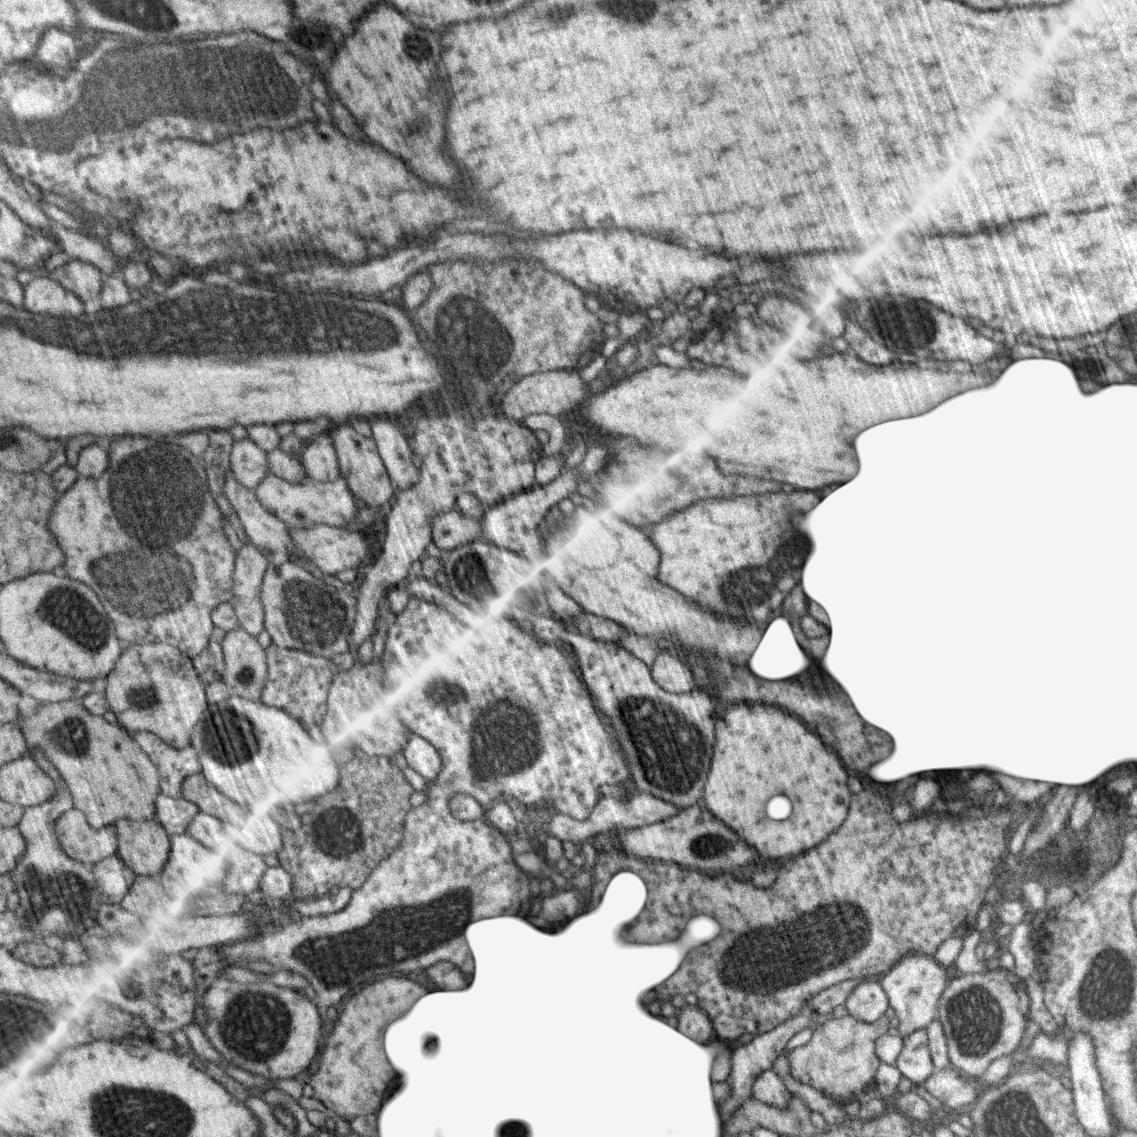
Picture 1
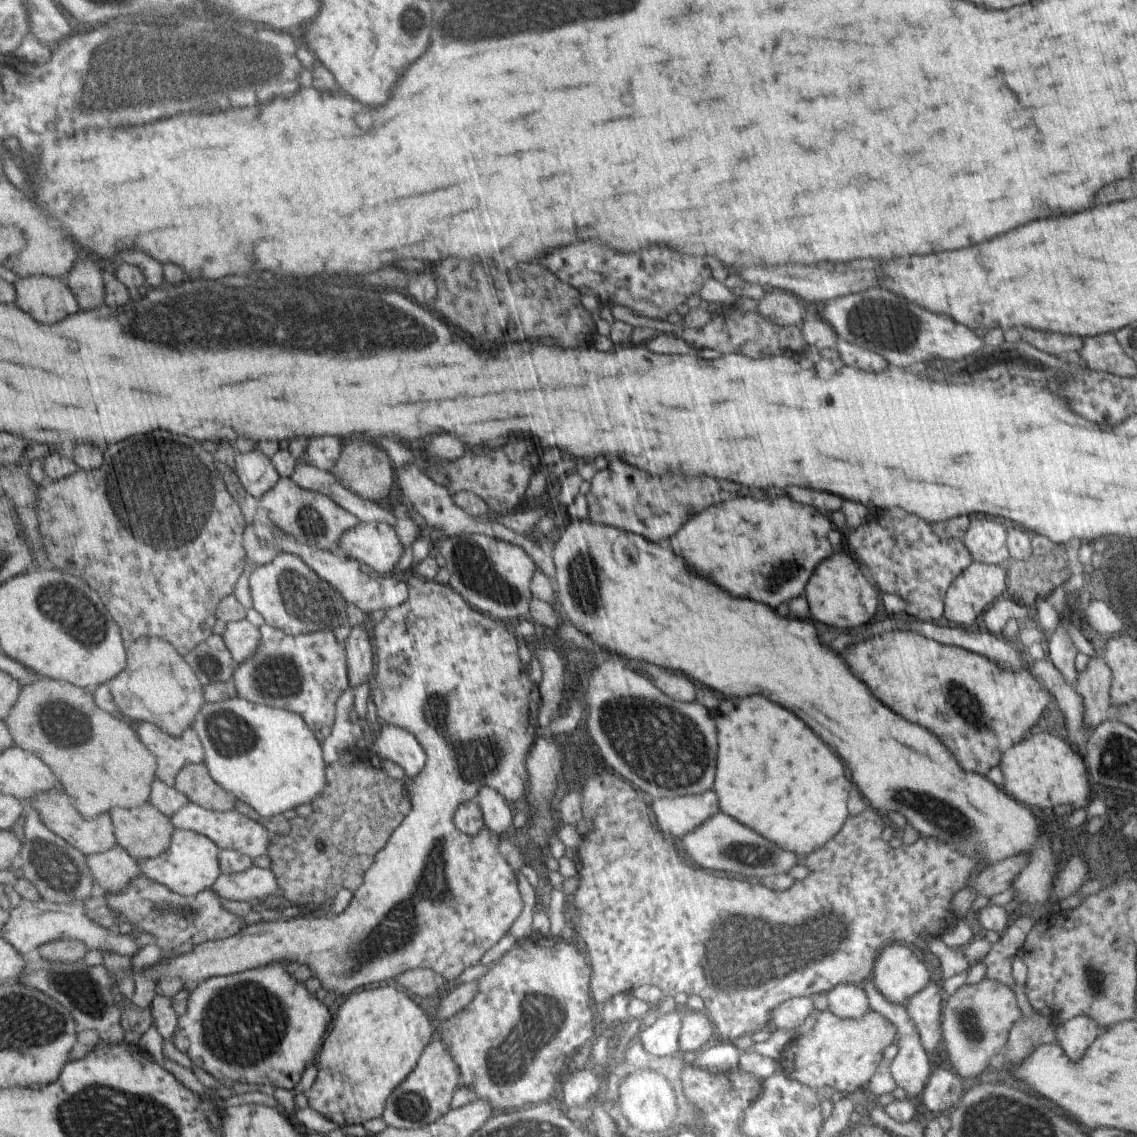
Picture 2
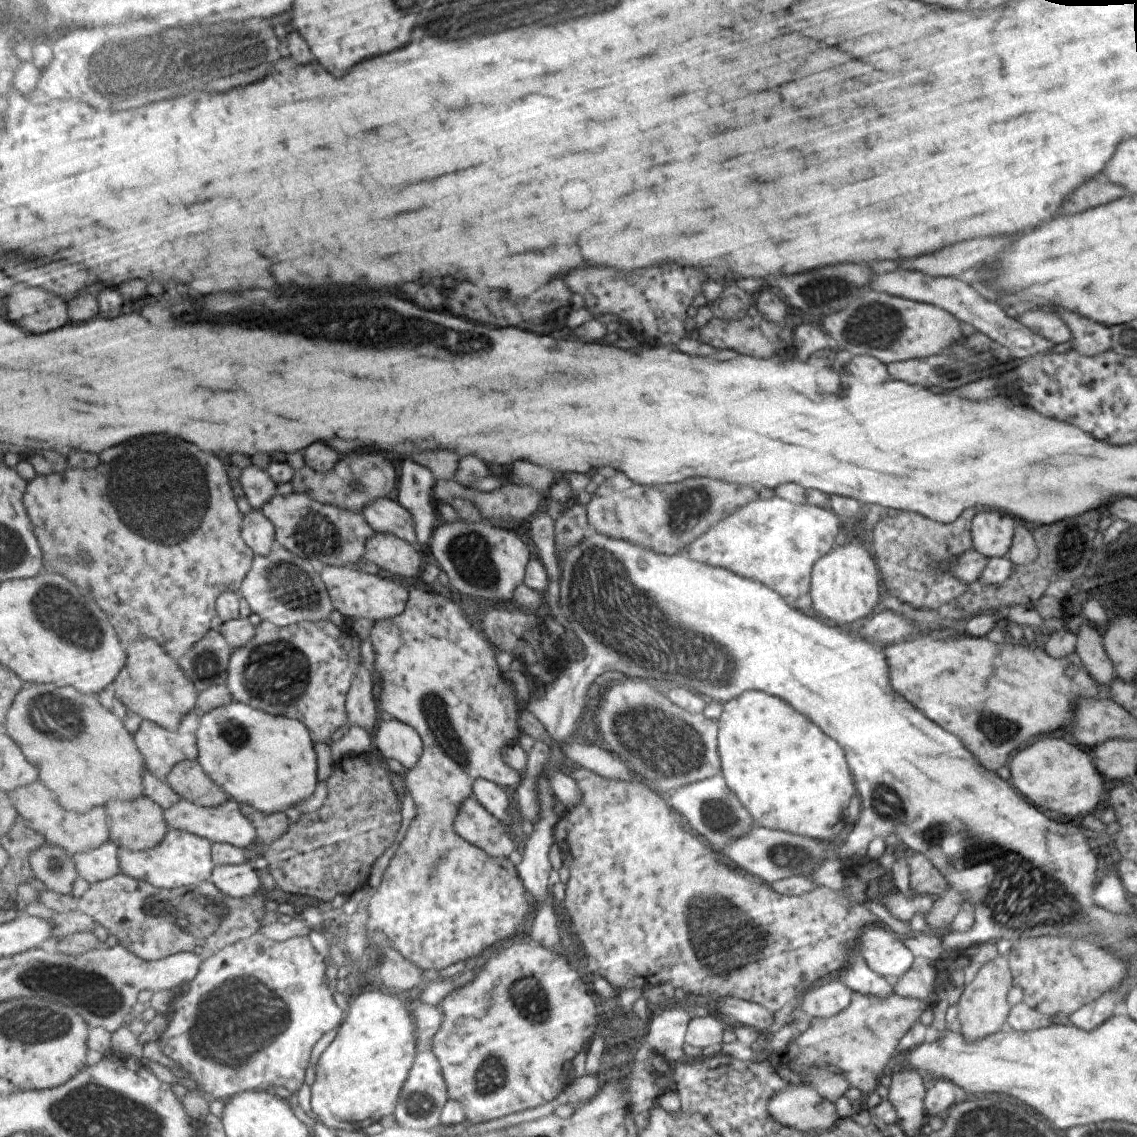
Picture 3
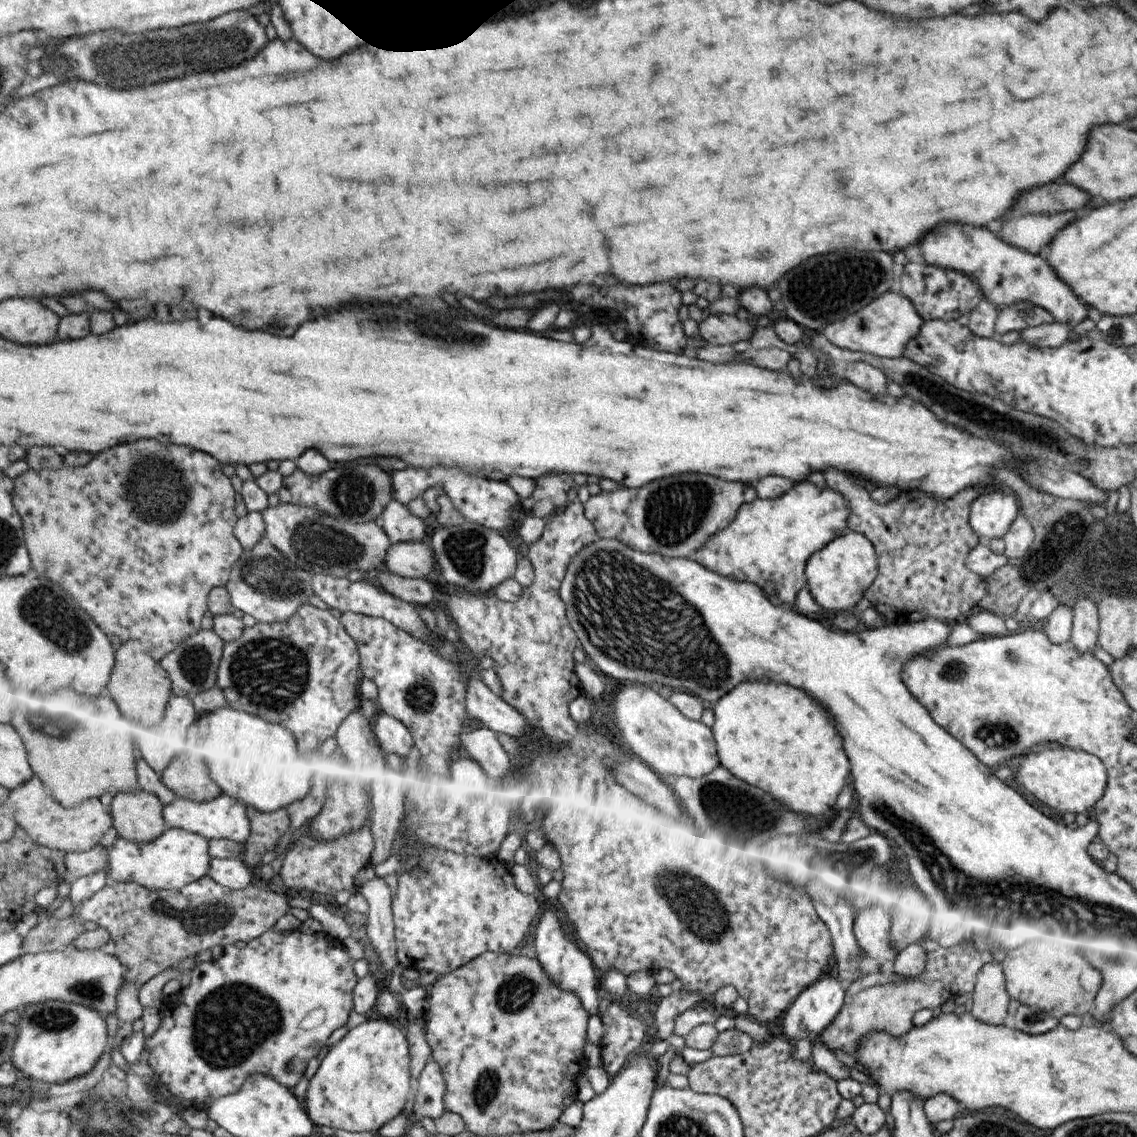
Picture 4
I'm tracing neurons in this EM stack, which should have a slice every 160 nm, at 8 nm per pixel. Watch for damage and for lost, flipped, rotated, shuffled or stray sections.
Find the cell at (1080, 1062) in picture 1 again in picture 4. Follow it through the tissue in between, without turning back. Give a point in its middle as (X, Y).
(1009, 876)

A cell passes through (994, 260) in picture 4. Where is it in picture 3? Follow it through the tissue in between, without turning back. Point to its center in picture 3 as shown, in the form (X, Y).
(1089, 339)

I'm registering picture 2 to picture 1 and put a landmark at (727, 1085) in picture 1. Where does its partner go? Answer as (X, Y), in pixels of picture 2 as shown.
(722, 1090)

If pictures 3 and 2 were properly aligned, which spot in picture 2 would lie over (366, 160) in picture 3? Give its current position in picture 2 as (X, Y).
(366, 160)

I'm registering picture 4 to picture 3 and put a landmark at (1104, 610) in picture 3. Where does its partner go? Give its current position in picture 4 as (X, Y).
(1098, 609)

